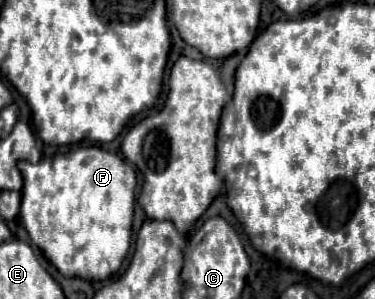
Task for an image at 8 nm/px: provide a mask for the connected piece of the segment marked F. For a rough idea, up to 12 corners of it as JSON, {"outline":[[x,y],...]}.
{"outline":[[100,147],[18,161],[20,219],[60,275],[130,249],[136,171]]}

